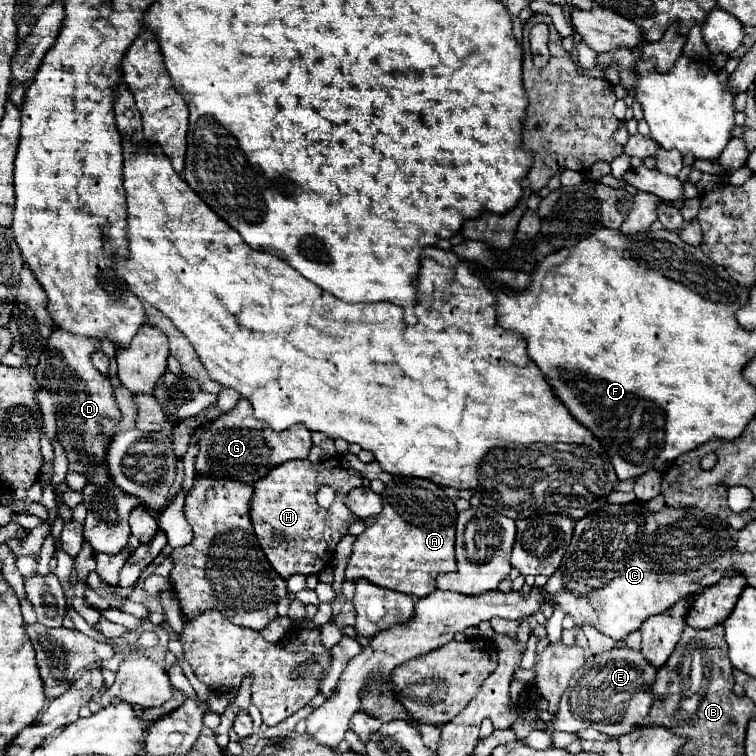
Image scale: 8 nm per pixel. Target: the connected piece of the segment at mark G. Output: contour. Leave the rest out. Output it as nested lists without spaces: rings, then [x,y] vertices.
[[[241,398],[233,410],[219,416],[209,428],[199,434],[199,454],[195,470],[203,476],[231,478],[253,484],[287,460],[305,460],[309,456],[311,444],[311,432],[305,426],[291,426],[291,430],[283,432],[261,428],[259,422],[253,418],[251,404]]]

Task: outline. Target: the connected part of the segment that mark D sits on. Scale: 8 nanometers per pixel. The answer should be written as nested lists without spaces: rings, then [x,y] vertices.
[[[53,328],[47,340],[47,350],[39,356],[35,374],[39,386],[47,390],[55,402],[57,436],[67,450],[69,470],[83,474],[87,482],[111,484],[111,480],[107,478],[107,466],[103,466],[103,454],[107,442],[115,434],[115,426],[119,422],[119,408],[115,406],[113,386],[109,378],[99,374],[99,370],[95,370],[91,362],[91,352],[95,352],[97,348],[97,338],[75,336],[67,330]]]

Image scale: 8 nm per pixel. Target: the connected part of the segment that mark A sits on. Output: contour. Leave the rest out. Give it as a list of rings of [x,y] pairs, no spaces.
[[[401,478],[385,486],[383,512],[365,520],[365,532],[357,536],[349,558],[345,578],[365,578],[409,596],[427,596],[435,592],[435,578],[443,572],[455,572],[455,520],[457,510],[445,490],[423,478]]]

